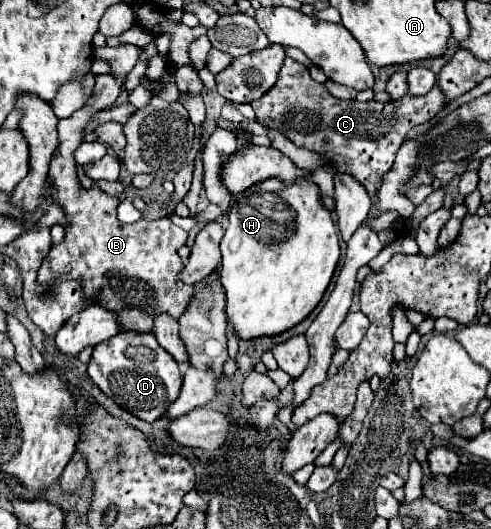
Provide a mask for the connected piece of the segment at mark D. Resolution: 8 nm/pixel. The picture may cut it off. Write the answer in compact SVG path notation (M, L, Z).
M119 333L113 339L95 347L89 367L93 383L111 397L119 407L137 415L143 421L157 421L167 413L167 407L177 399L183 375L175 359L159 347L157 339L149 333Z

